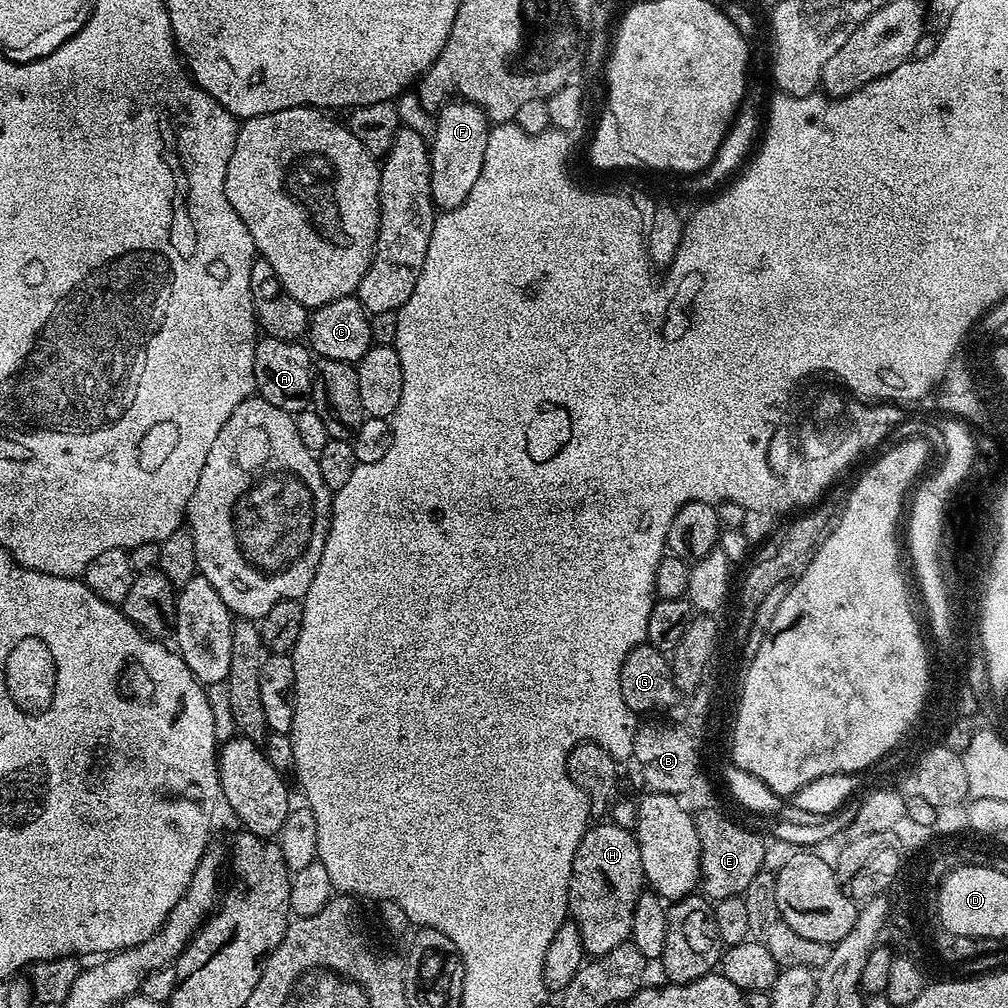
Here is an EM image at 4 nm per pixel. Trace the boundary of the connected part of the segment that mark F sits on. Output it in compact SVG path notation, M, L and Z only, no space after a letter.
M449 99L435 113L436 129L430 135L430 152L434 162L430 166L430 190L437 209L447 210L462 206L482 174L482 158L486 158L486 142L490 121L484 110L468 100Z

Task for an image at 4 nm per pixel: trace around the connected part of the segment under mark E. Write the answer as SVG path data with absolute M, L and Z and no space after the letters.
M719 807L702 809L694 816L700 843L700 884L703 895L712 902L731 896L743 896L754 876L766 868L763 838L727 820L720 811Z

